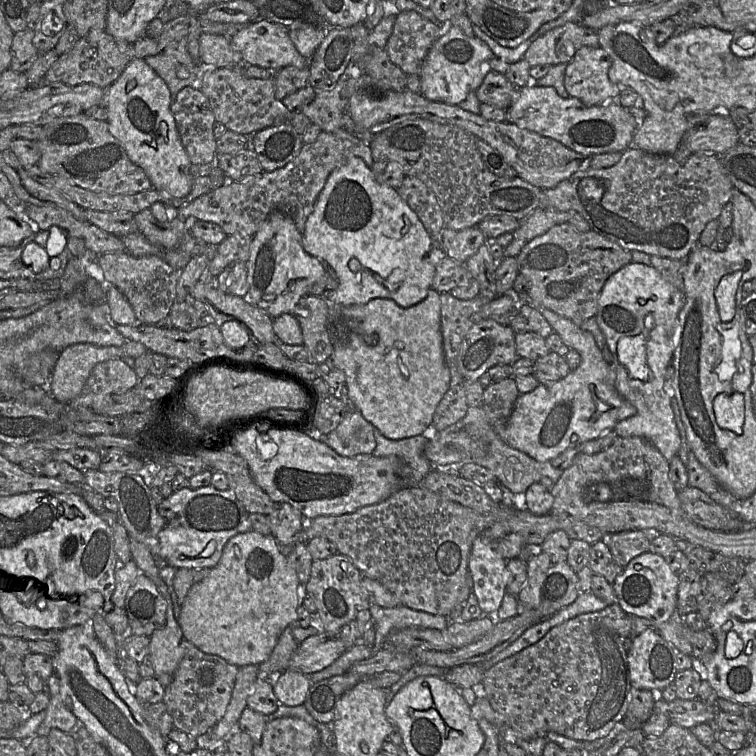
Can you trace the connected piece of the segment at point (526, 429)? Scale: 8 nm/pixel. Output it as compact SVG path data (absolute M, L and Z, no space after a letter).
M532 306L541 312L566 346L581 354L582 362L563 379L551 384L540 384L534 390L520 394L509 417L493 426L507 445L539 462L545 462L569 448L614 432L615 426L635 415L637 409L617 391L615 373L603 358L590 332L549 309Z

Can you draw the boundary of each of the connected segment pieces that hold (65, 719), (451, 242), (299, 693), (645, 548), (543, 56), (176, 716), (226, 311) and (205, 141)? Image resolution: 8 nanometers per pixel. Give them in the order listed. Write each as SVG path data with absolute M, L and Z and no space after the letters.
M56 676L45 681L46 692L50 701L45 709L45 718L37 730L37 735L47 737L51 729L56 728L66 733L75 733L82 723L66 706L60 694L59 681Z
M443 227L433 240L443 249L446 257L464 262L486 244L488 238L478 227L461 230Z
M289 668L276 674L272 680L278 701L287 706L304 704L311 685L312 681L308 676Z
M632 530L616 534L606 535L603 539L611 551L611 554L618 565L625 567L637 556L649 552L653 531Z
M569 22L533 41L524 54L530 67L569 63L583 47L599 47L598 30Z
M185 639L182 640L181 647L183 657L171 682L165 687L162 702L173 719L174 729L197 738L224 716L239 667L216 655L202 652Z
M198 281L191 289L190 298L201 301L207 307L216 326L236 321L242 331L247 333L248 339L255 340L258 344L278 342L273 330L273 319L243 297L223 292L216 284Z
M185 87L170 109L191 165L213 165L217 154L217 139L213 134L216 120L206 96L198 87Z

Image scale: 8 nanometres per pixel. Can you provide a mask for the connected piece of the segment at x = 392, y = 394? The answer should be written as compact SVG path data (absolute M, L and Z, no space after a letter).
M430 289L422 301L408 307L401 307L388 298L374 298L365 304L351 306L330 303L330 327L338 320L348 327L348 334L336 341L329 362L344 372L348 396L356 410L390 439L428 432L437 405L450 387L450 374L442 348L440 293Z

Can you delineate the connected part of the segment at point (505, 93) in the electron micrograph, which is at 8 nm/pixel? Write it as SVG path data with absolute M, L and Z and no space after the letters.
M489 71L475 95L480 103L507 109L515 99L518 88L510 82L505 73Z

